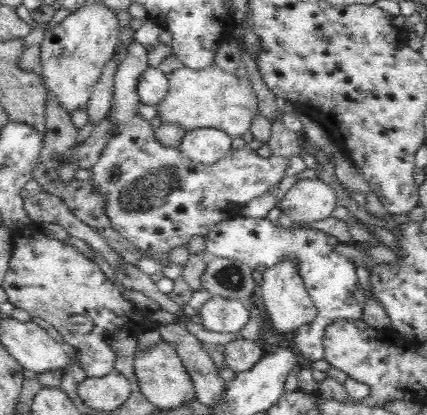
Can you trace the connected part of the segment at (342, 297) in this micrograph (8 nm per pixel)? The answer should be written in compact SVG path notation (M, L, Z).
M234 217L220 221L208 235L206 235L206 253L208 257L226 257L236 259L242 263L248 263L252 269L266 271L274 267L278 259L294 259L298 261L298 271L306 283L306 289L318 309L318 317L300 327L296 331L296 351L310 359L312 363L324 359L324 333L328 325L338 321L364 321L364 309L366 309L366 297L364 289L354 275L352 261L344 259L336 251L332 251L328 235L304 225L294 225L292 229L280 229L276 223L270 223L268 219L254 219L254 217Z

